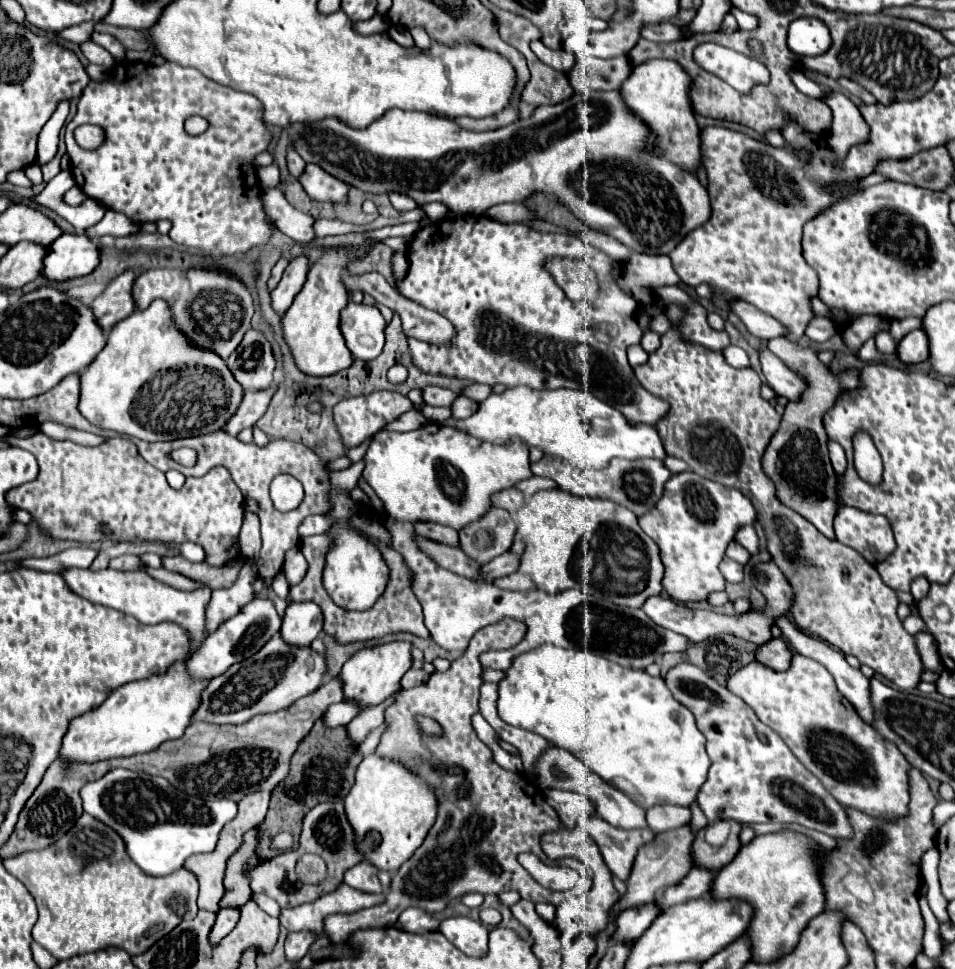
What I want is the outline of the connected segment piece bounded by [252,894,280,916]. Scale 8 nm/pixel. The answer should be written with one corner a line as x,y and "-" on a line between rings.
254,894
252,899
256,900
256,904
258,904
258,906
260,906
264,912
268,912
270,916
278,916
280,906
278,906
278,903
275,900
264,894

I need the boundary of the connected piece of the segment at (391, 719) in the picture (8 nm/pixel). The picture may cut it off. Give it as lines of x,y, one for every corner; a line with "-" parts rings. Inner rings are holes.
502,620
492,628
482,628
470,640
466,652
456,658
446,672
436,672
426,684
404,690
386,710
388,728
382,734
376,752
380,752
380,756
396,758
432,784
440,800
438,818
424,844
406,864
402,864
400,870
394,872
388,900
384,904
324,918
324,932
332,944
346,942
352,932
362,928
396,924
400,912
408,906
424,908
430,914
442,912
448,902
462,898
468,892
500,894
506,890
518,890
524,900
546,900
554,906
564,900
562,892
540,886
516,860
520,852
544,856
540,844
536,844
536,836
544,830
560,828
556,810
544,800
532,780
526,780
526,776
522,778
518,772
508,772
494,762
490,748
476,736
470,722
472,714
478,712
480,686
484,684
480,654
486,650
512,648
522,636
524,624
516,624
516,620
-
416,714
426,714
438,720
444,728
444,736
424,736
414,724

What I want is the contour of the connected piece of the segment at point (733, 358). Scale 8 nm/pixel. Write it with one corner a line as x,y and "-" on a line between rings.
728,346
728,348
724,348
722,352
724,352
724,358
726,358
726,362
728,362
730,366
734,366
734,368
748,368
748,366
750,366
748,356
746,356
746,352
744,352
742,348
738,348
738,346

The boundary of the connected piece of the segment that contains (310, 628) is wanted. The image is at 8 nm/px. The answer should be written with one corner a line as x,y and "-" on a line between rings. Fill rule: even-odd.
290,602
284,614
280,634
288,644
304,646
322,632
324,616
318,604
314,602

